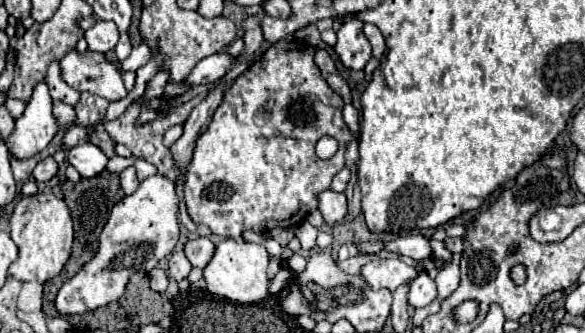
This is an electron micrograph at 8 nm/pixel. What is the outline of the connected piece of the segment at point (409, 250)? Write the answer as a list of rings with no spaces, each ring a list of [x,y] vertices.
[[[408,235],[408,237],[398,237],[390,243],[386,243],[386,249],[396,253],[396,255],[402,255],[402,257],[408,257],[408,259],[414,259],[414,261],[420,261],[420,259],[430,259],[432,257],[432,245],[430,245],[430,239],[426,239],[424,235]]]

